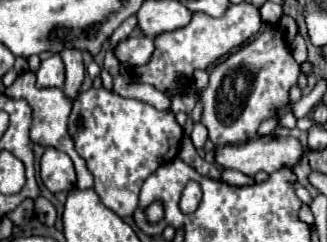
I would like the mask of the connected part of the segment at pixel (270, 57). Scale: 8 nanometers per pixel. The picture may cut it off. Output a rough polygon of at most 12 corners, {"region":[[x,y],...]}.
{"region":[[282,28],[210,72],[202,124],[216,146],[252,140],[300,66]]}

